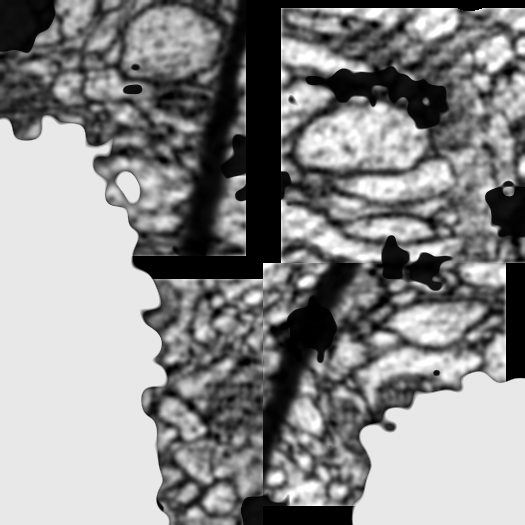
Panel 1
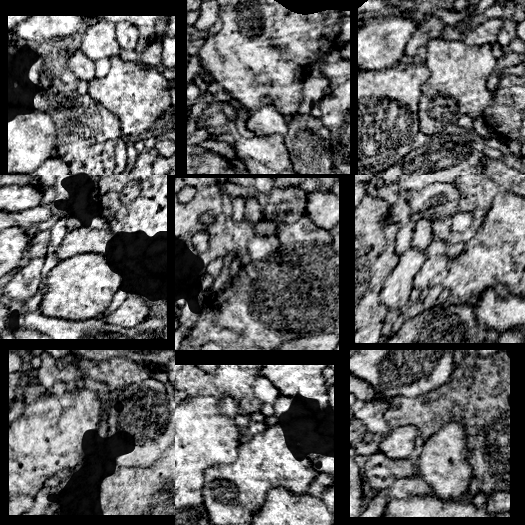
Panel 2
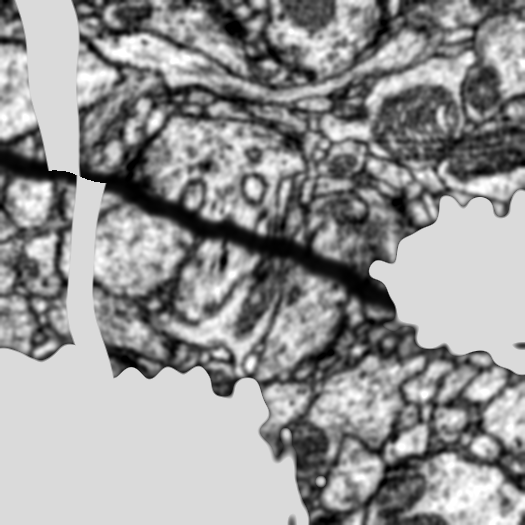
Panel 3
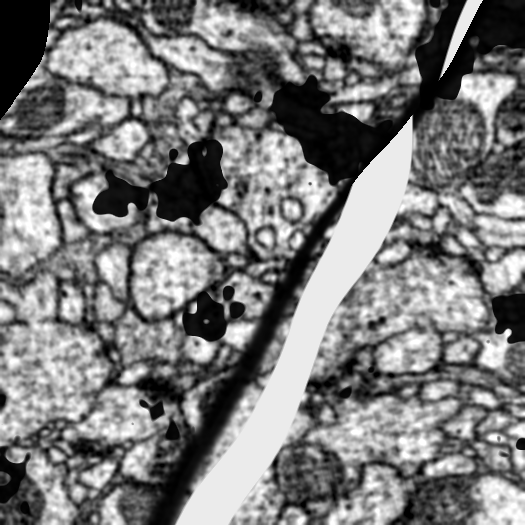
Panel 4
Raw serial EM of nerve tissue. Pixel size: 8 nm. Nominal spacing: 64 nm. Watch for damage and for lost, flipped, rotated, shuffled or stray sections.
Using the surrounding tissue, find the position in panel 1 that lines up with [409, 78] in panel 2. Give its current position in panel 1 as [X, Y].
[464, 365]

